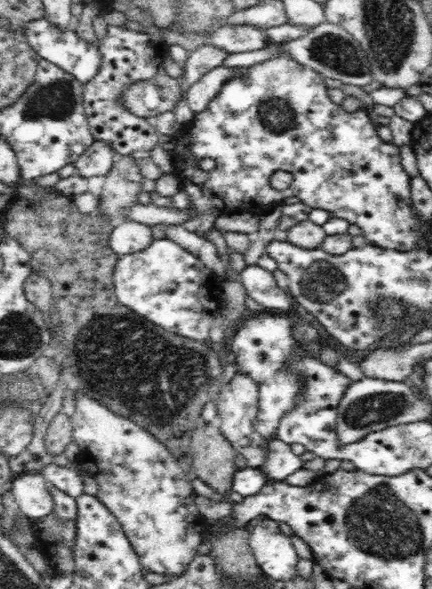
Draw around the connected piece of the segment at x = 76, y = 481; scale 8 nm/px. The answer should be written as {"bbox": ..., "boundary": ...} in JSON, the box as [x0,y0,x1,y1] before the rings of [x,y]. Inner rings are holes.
{"bbox":[39,461,86,498],"boundary":[[[79,461],[65,466],[58,466],[53,463],[43,467],[39,472],[43,474],[44,479],[49,484],[53,484],[55,489],[65,492],[66,496],[75,498],[84,493],[81,476],[86,473],[80,467]]]}

